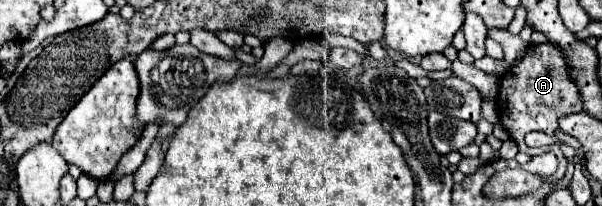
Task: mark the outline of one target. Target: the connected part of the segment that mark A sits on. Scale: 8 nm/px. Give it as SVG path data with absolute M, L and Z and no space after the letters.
M551 43L531 45L527 49L527 55L519 59L513 67L509 67L509 71L501 79L499 111L501 111L503 127L509 131L511 139L517 143L522 153L536 156L534 148L528 147L524 141L529 131L541 131L547 135L555 135L565 145L571 145L573 149L581 149L581 143L573 139L571 135L565 135L557 125L557 119L561 115L581 111L581 95L571 77L571 69L567 67L567 57Z

